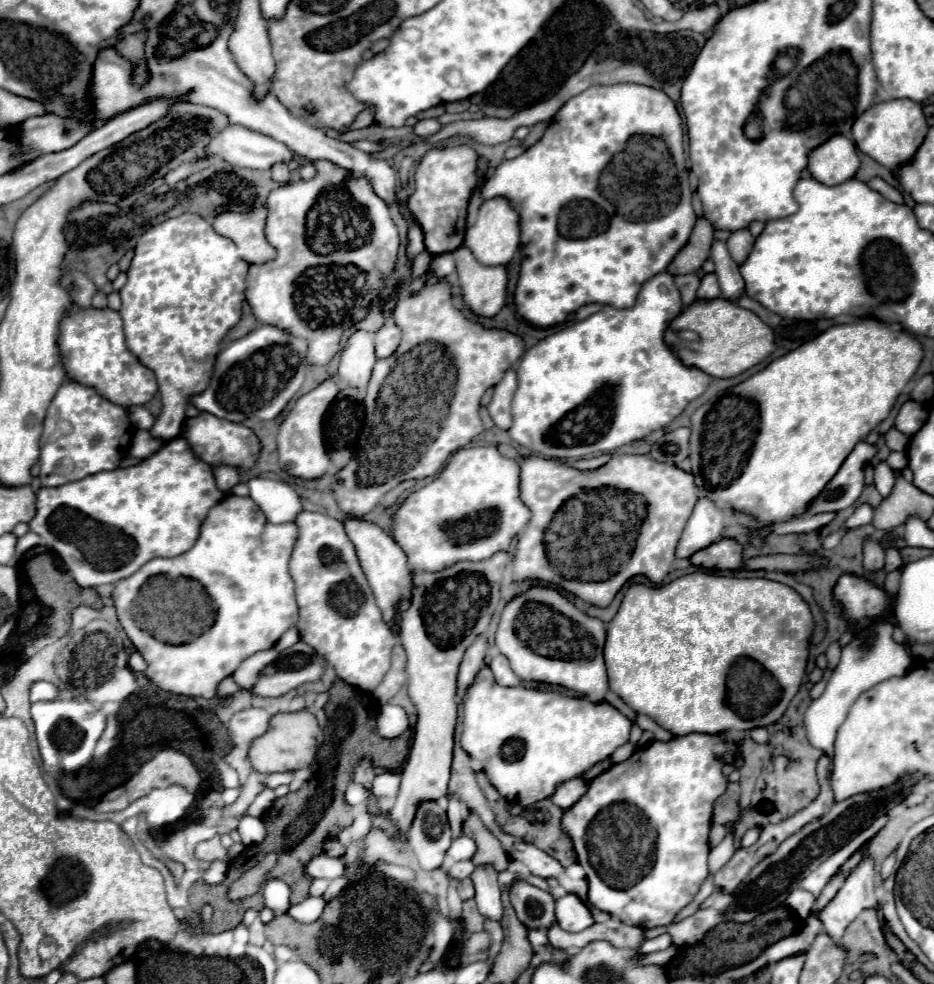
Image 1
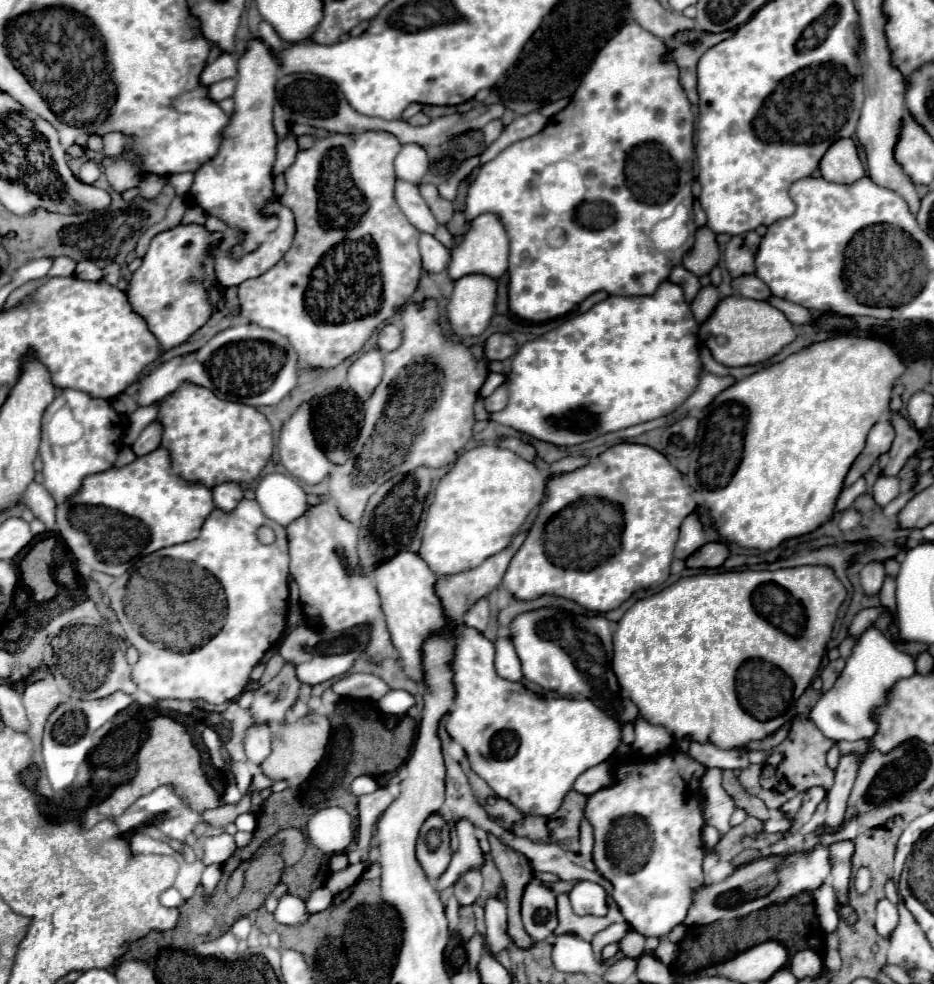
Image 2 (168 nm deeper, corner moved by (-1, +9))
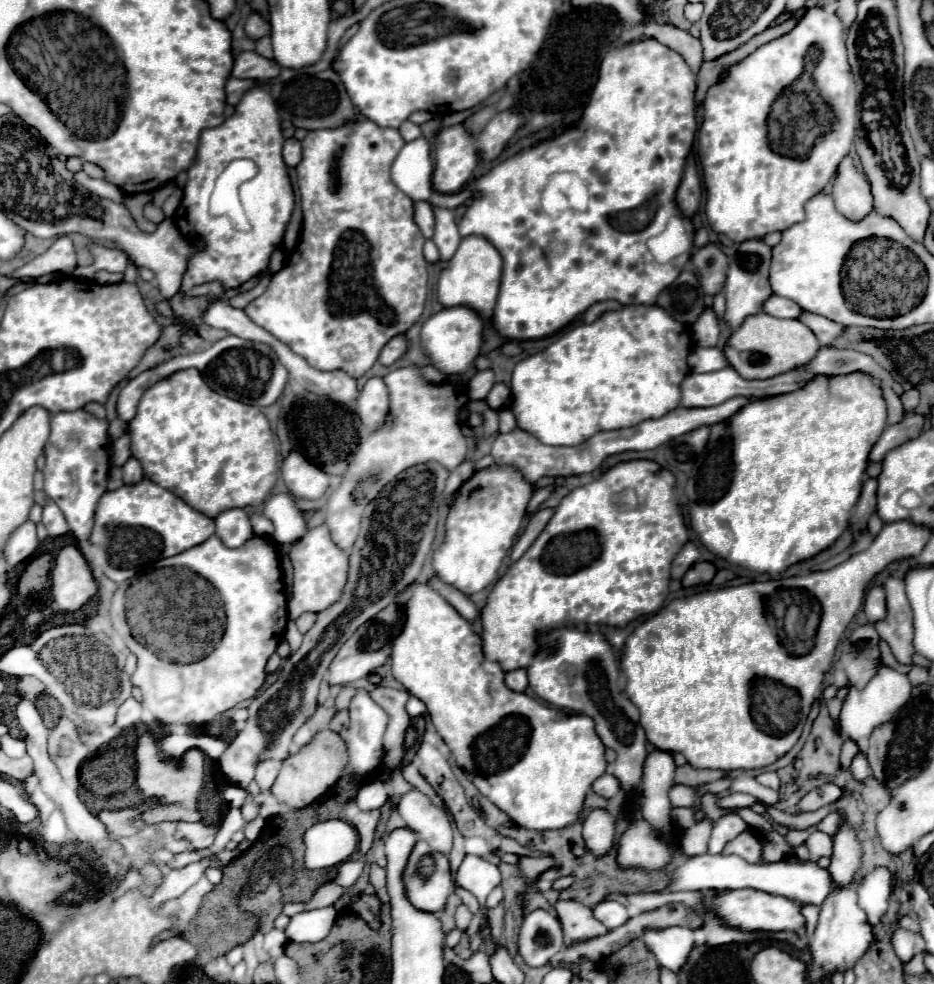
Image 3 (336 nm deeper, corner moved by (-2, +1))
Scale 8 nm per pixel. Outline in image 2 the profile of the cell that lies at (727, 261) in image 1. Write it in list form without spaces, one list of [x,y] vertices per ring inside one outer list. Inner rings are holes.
[[[747,274],[747,276],[741,276],[741,278],[735,278],[733,282],[733,290],[743,296],[743,298],[753,298],[753,300],[769,300],[773,294],[769,290],[769,286],[765,286],[765,282],[761,282],[761,278],[753,276],[753,274]]]

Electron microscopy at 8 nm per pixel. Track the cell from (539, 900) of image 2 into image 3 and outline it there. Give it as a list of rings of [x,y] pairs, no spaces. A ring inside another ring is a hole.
[[[538,908],[524,918],[518,932],[518,952],[528,966],[548,964],[562,946],[562,924],[554,914]]]

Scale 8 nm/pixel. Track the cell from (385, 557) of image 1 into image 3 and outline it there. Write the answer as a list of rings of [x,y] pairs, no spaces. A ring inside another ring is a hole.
[[[414,582],[414,584],[408,584],[402,592],[400,592],[400,598],[396,600],[396,606],[398,610],[402,612],[402,616],[406,618],[404,620],[404,626],[402,626],[402,632],[396,636],[394,644],[392,644],[392,674],[394,678],[416,698],[420,698],[426,708],[428,708],[428,714],[438,730],[438,734],[442,736],[442,740],[446,742],[446,746],[450,748],[452,756],[456,758],[458,766],[468,774],[468,778],[472,780],[472,784],[486,796],[490,798],[502,812],[506,812],[514,822],[518,822],[518,826],[522,828],[530,828],[530,830],[558,830],[558,828],[566,828],[568,824],[576,822],[578,820],[578,814],[582,810],[582,802],[584,802],[584,796],[588,794],[592,782],[602,776],[606,772],[606,748],[600,740],[600,736],[596,734],[594,730],[594,720],[586,714],[574,714],[574,712],[564,712],[564,710],[558,710],[558,708],[550,708],[550,706],[544,706],[542,702],[526,696],[526,694],[520,694],[520,692],[514,692],[510,690],[506,684],[504,684],[504,670],[500,668],[498,662],[494,660],[488,660],[482,652],[482,638],[472,630],[470,622],[466,622],[434,588],[430,582]]]

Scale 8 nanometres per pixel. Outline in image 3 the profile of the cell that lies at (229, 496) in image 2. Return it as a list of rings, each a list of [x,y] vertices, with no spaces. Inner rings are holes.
[[[228,508],[216,516],[216,534],[230,548],[242,546],[252,536],[252,526],[242,508]]]

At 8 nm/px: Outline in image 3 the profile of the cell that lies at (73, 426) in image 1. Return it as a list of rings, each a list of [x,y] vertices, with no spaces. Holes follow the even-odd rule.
[[[84,408],[72,412],[58,412],[52,416],[52,432],[44,449],[44,492],[64,512],[70,532],[78,540],[86,540],[86,534],[90,534],[96,502],[106,490],[110,470],[108,426],[108,420],[96,418]]]

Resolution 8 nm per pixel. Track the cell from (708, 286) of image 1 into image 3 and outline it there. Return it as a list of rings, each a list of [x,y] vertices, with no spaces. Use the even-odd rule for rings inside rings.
[[[706,308],[700,314],[700,318],[692,324],[690,332],[692,332],[692,338],[694,338],[696,346],[716,346],[720,328],[718,328],[718,318],[716,318],[714,310]]]

